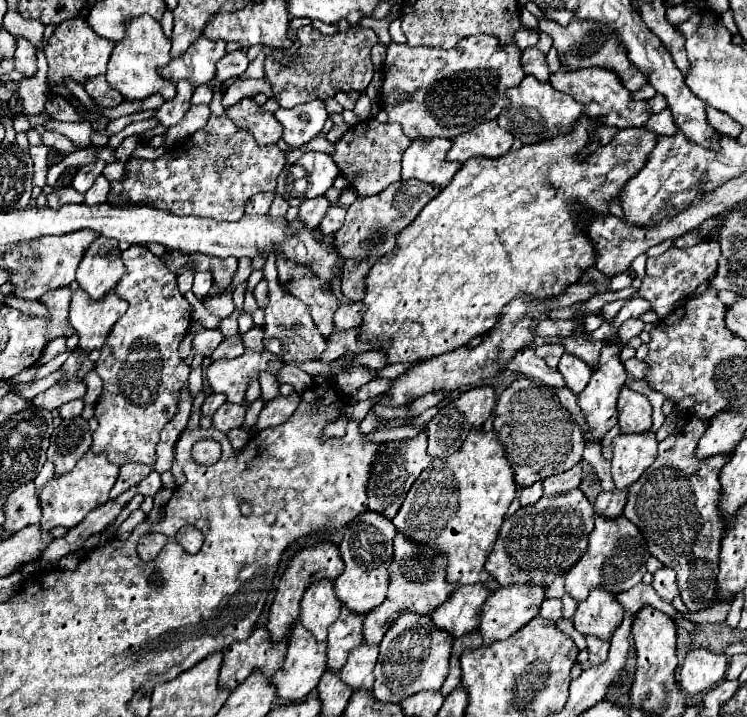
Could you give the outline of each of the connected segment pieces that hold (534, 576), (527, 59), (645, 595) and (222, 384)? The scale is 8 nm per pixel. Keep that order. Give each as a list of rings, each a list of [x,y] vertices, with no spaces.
[[[572,489],[560,497],[542,497],[536,505],[520,507],[504,521],[496,545],[488,555],[486,569],[500,585],[548,585],[584,555],[592,529],[592,503],[580,489]]]
[[[538,47],[524,49],[524,55],[522,55],[522,65],[524,65],[524,71],[526,71],[526,73],[532,73],[538,81],[548,81],[550,71],[548,71],[546,55],[544,55]]]
[[[638,583],[632,589],[619,593],[616,599],[633,618],[641,608],[650,605],[672,617],[678,626],[690,633],[697,627],[696,623],[684,619],[670,603],[661,599],[651,585]]]
[[[250,349],[244,351],[238,359],[218,359],[208,369],[208,383],[214,393],[224,393],[230,403],[246,405],[246,385],[260,371],[276,373],[282,367],[280,359],[268,351],[254,353]]]

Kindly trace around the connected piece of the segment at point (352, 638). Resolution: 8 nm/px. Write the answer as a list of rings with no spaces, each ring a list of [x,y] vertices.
[[[340,613],[336,623],[328,631],[328,669],[340,673],[348,653],[362,645],[362,621],[364,617],[352,617],[352,613]]]

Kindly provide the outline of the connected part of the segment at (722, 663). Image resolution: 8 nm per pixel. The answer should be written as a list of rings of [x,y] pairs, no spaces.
[[[692,649],[680,669],[680,687],[690,695],[708,691],[724,681],[726,665],[728,659],[724,655],[710,653],[708,649]]]

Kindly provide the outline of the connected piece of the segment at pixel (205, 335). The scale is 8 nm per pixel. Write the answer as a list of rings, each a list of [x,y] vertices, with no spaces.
[[[202,329],[194,335],[192,339],[192,351],[194,355],[200,355],[200,357],[210,357],[212,351],[222,343],[222,333],[220,331],[208,331],[208,329]]]

